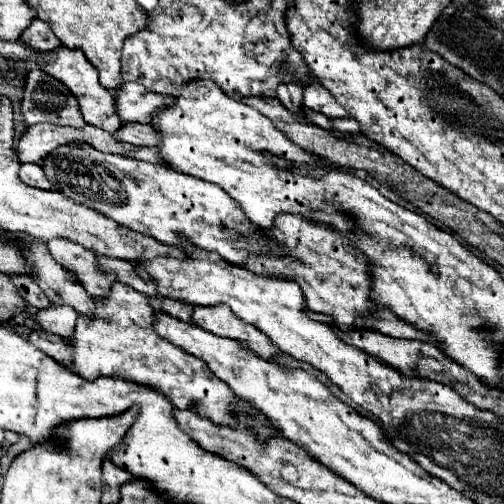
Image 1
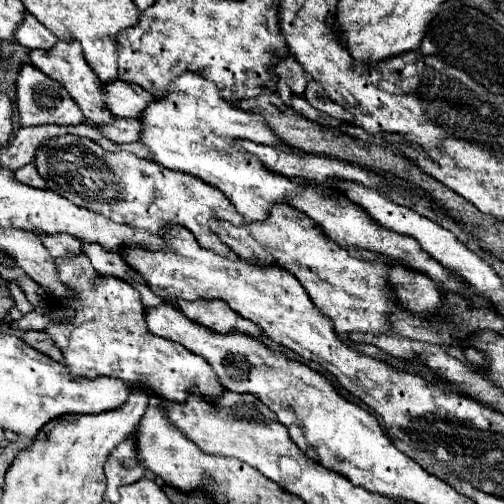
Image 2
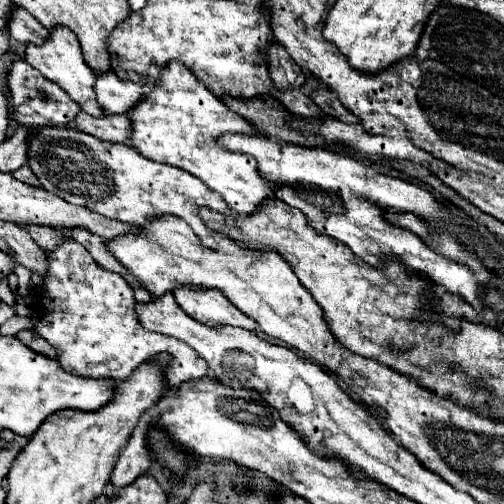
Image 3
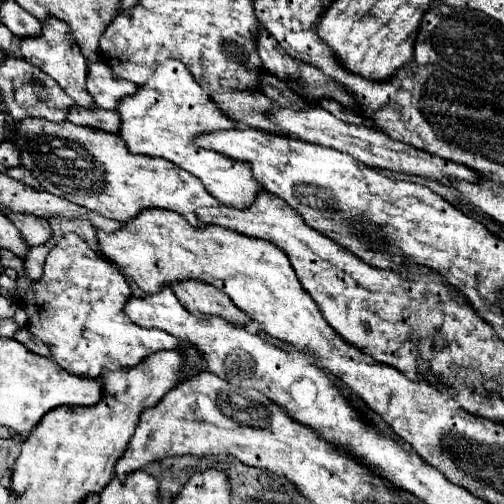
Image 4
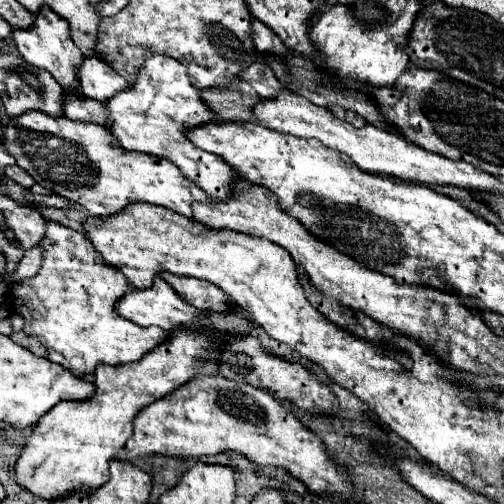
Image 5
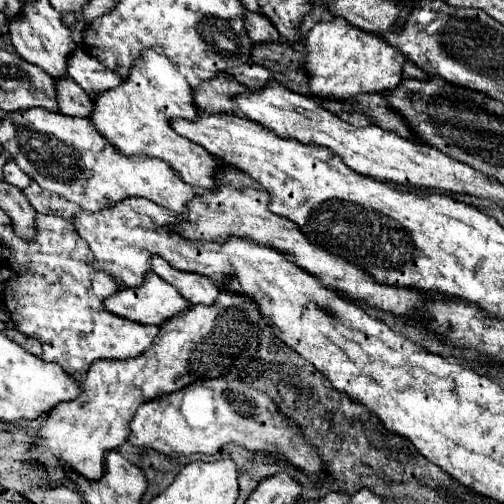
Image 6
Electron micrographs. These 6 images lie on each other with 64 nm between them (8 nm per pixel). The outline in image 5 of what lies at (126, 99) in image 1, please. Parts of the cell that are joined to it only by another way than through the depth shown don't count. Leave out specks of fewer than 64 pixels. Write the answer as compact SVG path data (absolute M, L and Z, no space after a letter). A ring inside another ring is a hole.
M84 56L82 64L78 66L78 82L84 96L100 102L108 100L108 96L114 96L120 92L120 88L128 86L128 82L118 72L94 56Z

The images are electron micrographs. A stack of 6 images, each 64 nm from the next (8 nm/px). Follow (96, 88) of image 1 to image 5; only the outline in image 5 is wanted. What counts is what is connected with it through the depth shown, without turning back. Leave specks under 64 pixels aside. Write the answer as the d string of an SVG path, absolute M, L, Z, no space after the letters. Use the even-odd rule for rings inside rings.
M44 6L38 14L34 14L34 24L30 28L14 28L12 38L16 42L18 52L28 64L48 70L56 78L56 82L62 84L62 88L72 88L72 84L76 84L76 64L80 64L82 52L72 42L68 22L62 16Z

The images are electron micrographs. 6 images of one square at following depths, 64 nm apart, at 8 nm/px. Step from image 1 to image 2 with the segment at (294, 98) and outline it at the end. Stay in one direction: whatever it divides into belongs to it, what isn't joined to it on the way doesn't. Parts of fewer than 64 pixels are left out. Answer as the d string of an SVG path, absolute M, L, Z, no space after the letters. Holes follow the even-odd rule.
M284 56L284 60L280 60L276 64L274 74L278 78L276 90L282 98L282 102L290 106L290 96L292 94L302 94L306 84L308 84L308 78L306 78L304 70L292 56Z

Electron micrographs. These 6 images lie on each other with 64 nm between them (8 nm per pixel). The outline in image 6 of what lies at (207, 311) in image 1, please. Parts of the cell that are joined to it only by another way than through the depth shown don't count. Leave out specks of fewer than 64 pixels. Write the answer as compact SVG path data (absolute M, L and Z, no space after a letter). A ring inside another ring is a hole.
M152 256L150 264L152 264L152 270L162 280L172 284L190 304L212 304L216 300L218 286L212 280L208 280L206 276L200 276L196 272L180 272L176 268L172 268L160 256Z

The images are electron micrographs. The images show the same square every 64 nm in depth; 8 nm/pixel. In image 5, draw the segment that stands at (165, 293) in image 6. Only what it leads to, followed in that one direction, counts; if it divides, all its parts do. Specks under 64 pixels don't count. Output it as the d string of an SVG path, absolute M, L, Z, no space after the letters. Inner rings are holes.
M160 276L154 280L154 284L150 288L126 292L116 302L114 310L138 326L160 326L164 330L172 330L178 326L194 326L200 320L200 312L196 312L196 308L192 308L192 304L184 302L184 298L180 294L176 294L176 290L172 286L168 286Z

